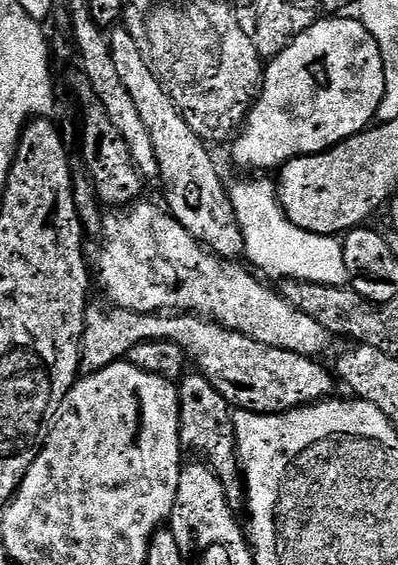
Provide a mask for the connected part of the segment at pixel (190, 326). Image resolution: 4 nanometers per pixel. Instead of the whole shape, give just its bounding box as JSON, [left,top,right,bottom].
[78,308,336,414]

